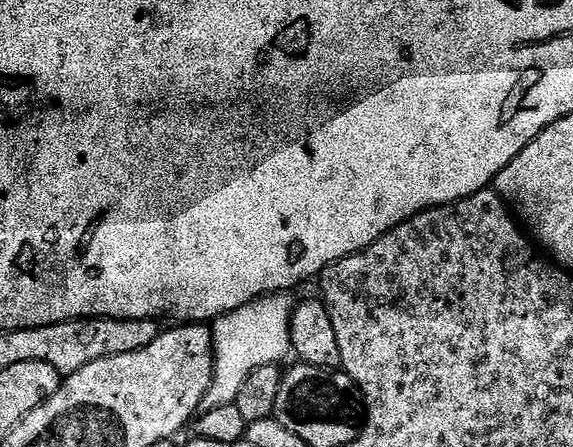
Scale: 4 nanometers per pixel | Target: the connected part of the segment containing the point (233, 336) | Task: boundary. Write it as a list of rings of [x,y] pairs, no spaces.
[[[288,294],[259,296],[225,316],[219,316],[211,325],[212,329],[212,384],[204,395],[204,408],[213,408],[223,404],[234,404],[242,382],[250,378],[254,370],[271,364],[279,365],[280,360],[290,356],[292,339],[292,310],[294,300]]]

